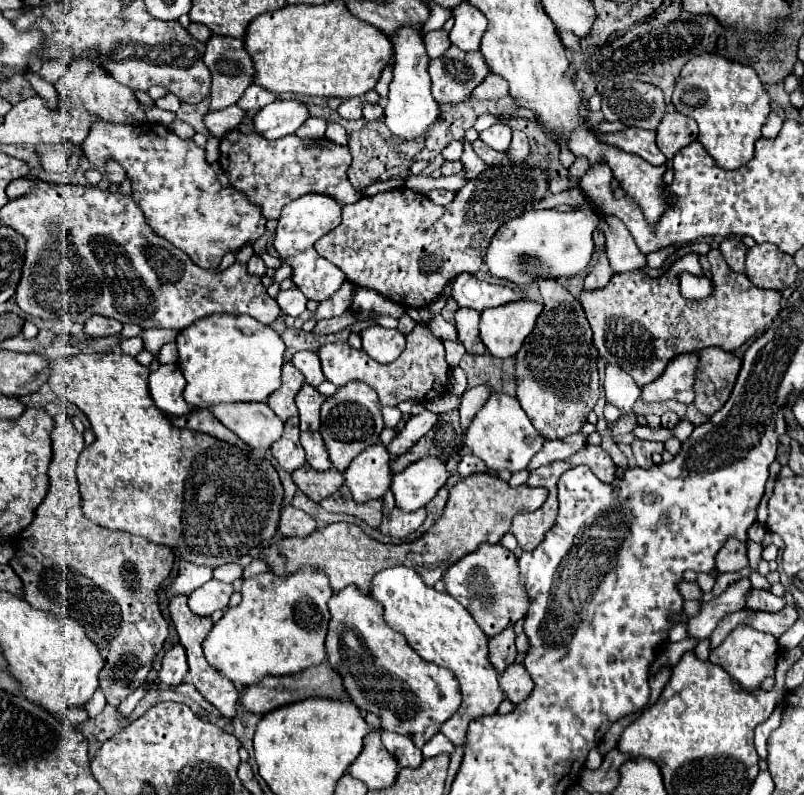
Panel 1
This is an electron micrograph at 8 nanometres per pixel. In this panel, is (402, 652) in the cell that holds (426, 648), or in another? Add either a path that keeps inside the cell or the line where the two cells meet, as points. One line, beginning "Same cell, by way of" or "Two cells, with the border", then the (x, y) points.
Two cells, with the border (384, 618), (392, 629), (406, 636), (407, 642), (412, 646), (412, 649), (424, 661), (446, 667), (447, 670), (452, 670), (455, 676)

